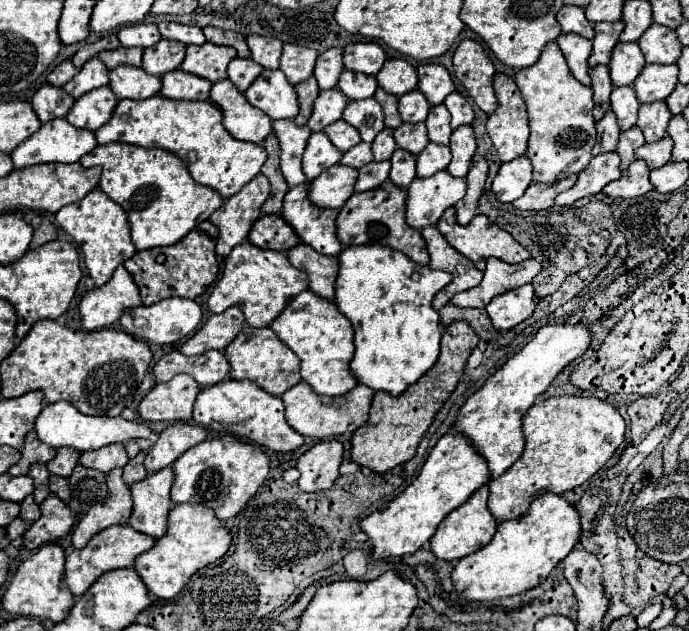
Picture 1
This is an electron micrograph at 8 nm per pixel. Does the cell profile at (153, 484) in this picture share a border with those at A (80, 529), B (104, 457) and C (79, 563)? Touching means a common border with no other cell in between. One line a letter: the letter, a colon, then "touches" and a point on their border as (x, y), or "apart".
A: touches (132, 503)
B: apart
C: touches (140, 531)

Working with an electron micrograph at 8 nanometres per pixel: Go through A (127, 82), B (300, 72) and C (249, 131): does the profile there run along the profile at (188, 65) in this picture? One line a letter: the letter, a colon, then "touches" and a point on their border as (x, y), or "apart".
A: apart
B: apart
C: touches (220, 80)

